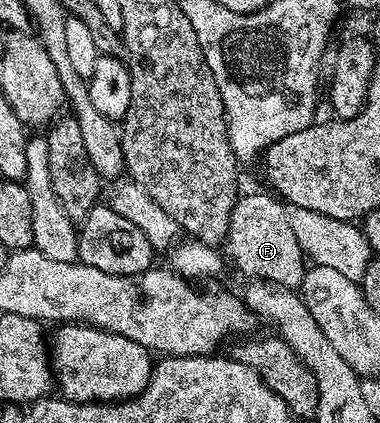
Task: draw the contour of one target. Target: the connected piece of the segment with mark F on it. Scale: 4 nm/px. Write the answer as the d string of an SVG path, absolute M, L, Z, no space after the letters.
M252 192L249 196L241 195L236 201L230 214L228 239L226 241L227 255L245 272L252 276L253 281L274 284L278 288L299 289L306 271L306 254L301 250L298 238L294 238L294 230L290 226L288 208L275 195L264 192Z

